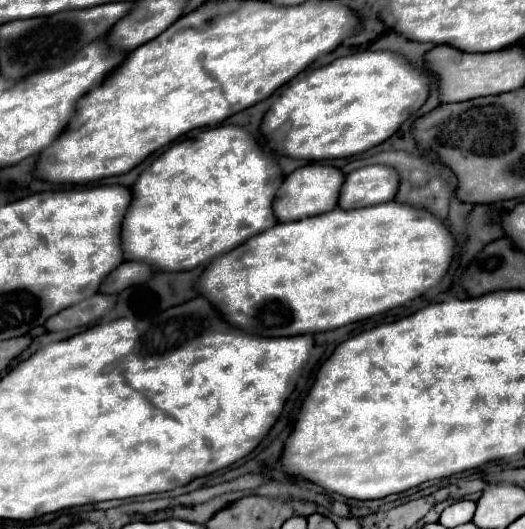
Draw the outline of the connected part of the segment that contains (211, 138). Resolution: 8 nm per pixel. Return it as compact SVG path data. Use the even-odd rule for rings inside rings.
M217 126L175 142L143 170L131 186L133 198L121 228L125 262L145 262L153 272L183 272L237 248L243 240L277 224L271 200L281 182L283 176L277 164L263 156L255 138L241 126Z

